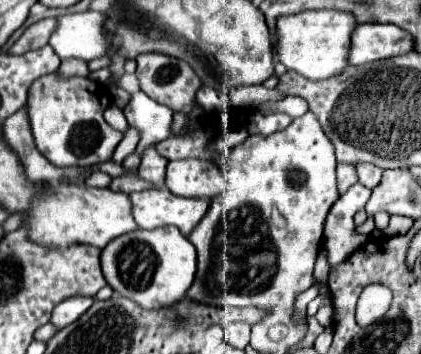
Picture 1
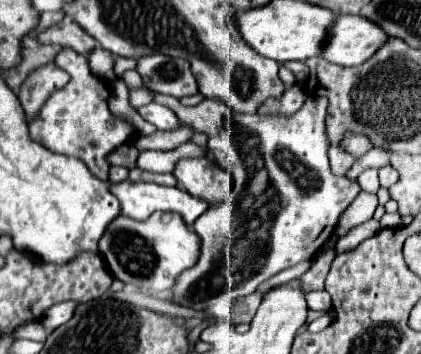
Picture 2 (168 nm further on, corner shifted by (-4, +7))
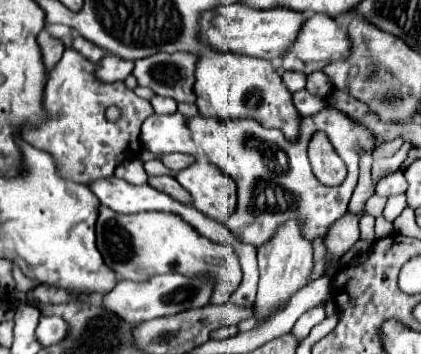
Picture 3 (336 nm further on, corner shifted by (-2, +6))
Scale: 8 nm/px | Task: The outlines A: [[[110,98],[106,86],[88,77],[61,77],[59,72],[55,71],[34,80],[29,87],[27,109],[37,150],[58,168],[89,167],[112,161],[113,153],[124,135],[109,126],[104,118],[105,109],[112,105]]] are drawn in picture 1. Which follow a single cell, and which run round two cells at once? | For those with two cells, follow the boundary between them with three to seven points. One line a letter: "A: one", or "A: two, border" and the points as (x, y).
A: one

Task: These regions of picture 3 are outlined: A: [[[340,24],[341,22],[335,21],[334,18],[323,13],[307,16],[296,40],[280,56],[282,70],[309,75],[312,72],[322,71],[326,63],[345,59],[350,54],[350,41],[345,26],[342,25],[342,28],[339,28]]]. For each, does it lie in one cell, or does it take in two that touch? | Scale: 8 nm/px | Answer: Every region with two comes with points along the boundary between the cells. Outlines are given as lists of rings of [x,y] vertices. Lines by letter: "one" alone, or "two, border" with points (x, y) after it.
A: one

